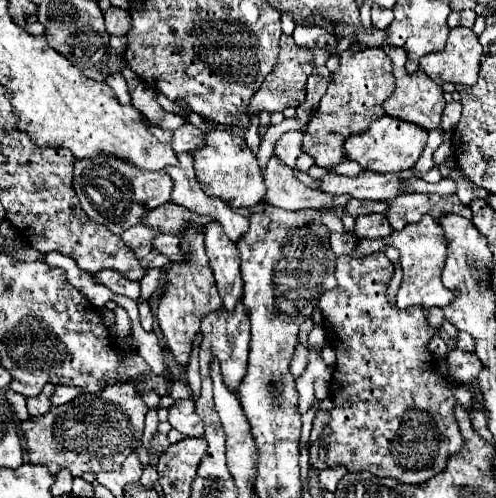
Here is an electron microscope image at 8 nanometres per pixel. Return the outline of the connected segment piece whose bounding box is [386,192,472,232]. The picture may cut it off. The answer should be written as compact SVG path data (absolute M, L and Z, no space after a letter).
M400 194L396 198L390 198L388 202L388 210L386 210L386 218L392 226L392 230L402 230L406 224L412 222L420 222L422 216L430 214L436 222L446 216L446 214L458 214L464 218L470 218L470 210L468 206L464 206L456 194Z

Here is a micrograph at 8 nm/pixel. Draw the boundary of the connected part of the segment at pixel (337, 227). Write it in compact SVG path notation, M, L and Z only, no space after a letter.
M321 210L322 223L331 232L345 232L342 221L332 210Z

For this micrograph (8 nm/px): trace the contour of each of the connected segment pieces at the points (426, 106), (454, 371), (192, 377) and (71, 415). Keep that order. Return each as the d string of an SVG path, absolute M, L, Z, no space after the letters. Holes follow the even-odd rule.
M384 46L384 52L390 56L392 60L392 74L396 78L396 90L394 94L384 102L384 112L392 118L398 118L398 120L404 120L404 122L410 122L410 124L416 124L424 130L436 130L440 128L440 118L442 118L442 110L446 106L444 102L444 90L434 82L430 80L424 72L416 72L416 74L408 74L404 70L404 64L406 64L406 54L404 50L392 50L390 46Z
M454 348L454 350L450 350L446 362L448 362L452 378L456 378L456 382L460 382L460 384L468 384L468 382L476 380L476 374L480 374L480 358L472 352Z
M199 333L196 336L196 344L194 344L194 352L192 352L192 360L190 360L190 366L188 366L188 386L192 390L192 400L198 400L200 398L200 372L198 372L198 346L202 341L202 334Z
M106 386L100 394L82 394L68 404L50 408L42 416L20 422L20 430L32 464L46 466L50 474L66 468L76 478L86 472L96 474L100 470L120 470L126 456L142 438L146 414L148 406L142 398L132 394L130 386ZM50 448L62 464L50 464Z

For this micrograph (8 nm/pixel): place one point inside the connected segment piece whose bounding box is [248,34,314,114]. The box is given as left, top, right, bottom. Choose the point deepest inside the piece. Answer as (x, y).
(285, 86)

